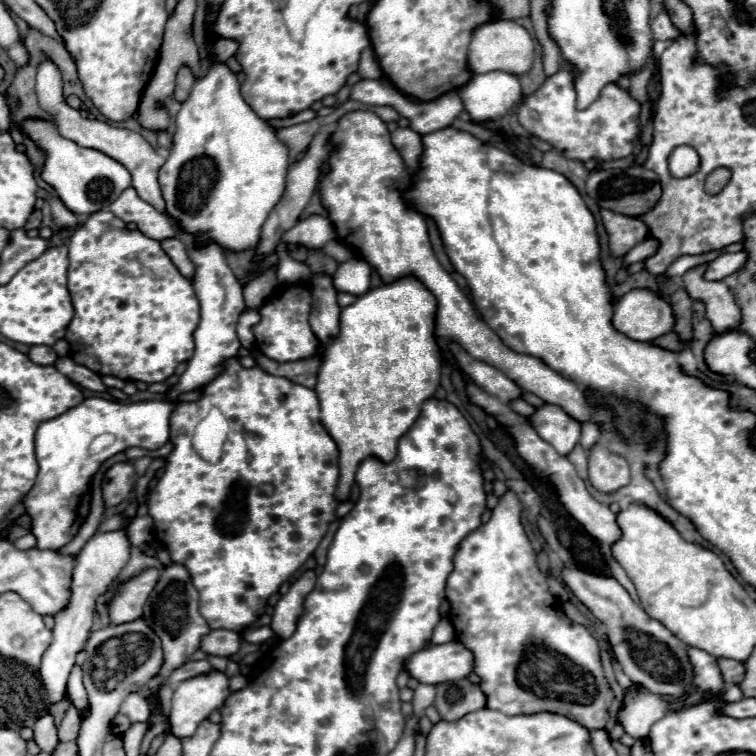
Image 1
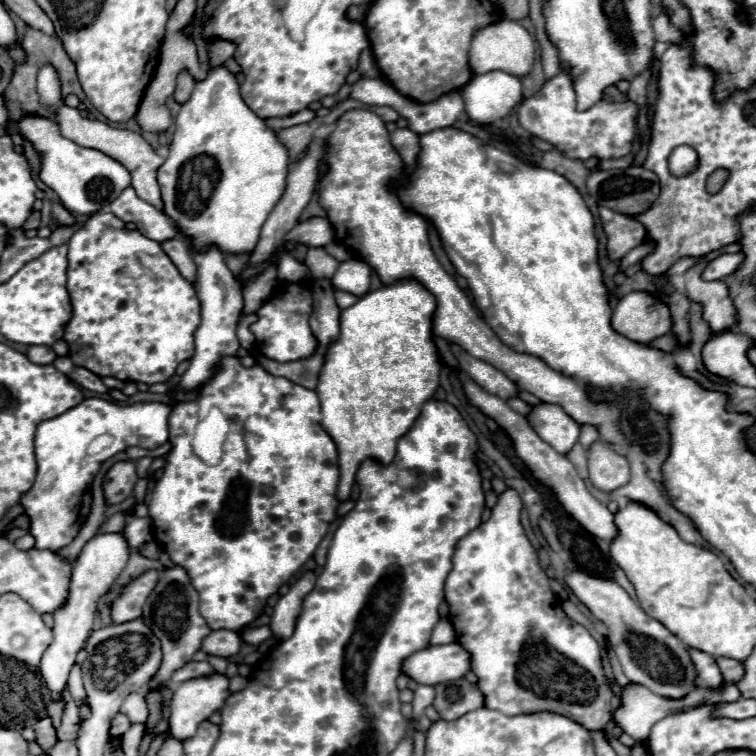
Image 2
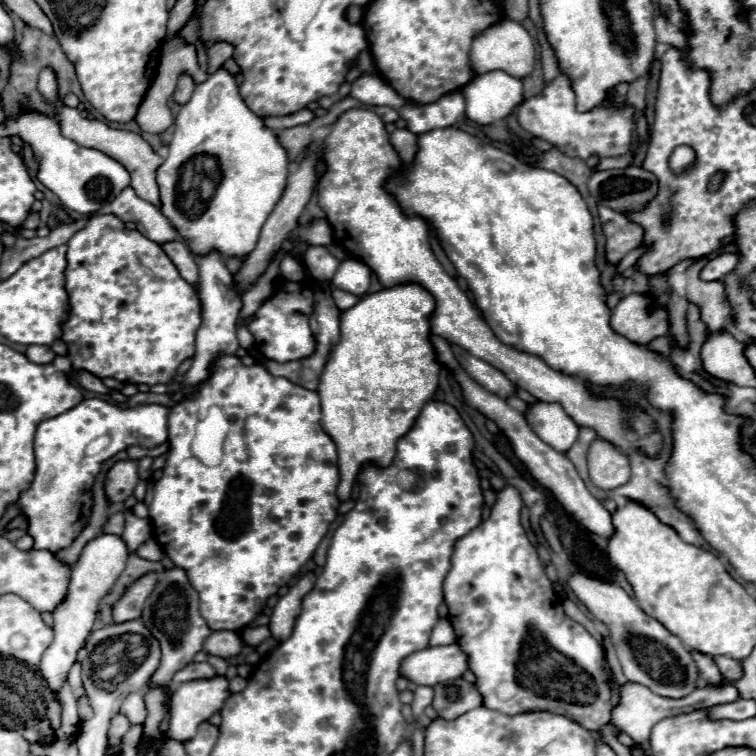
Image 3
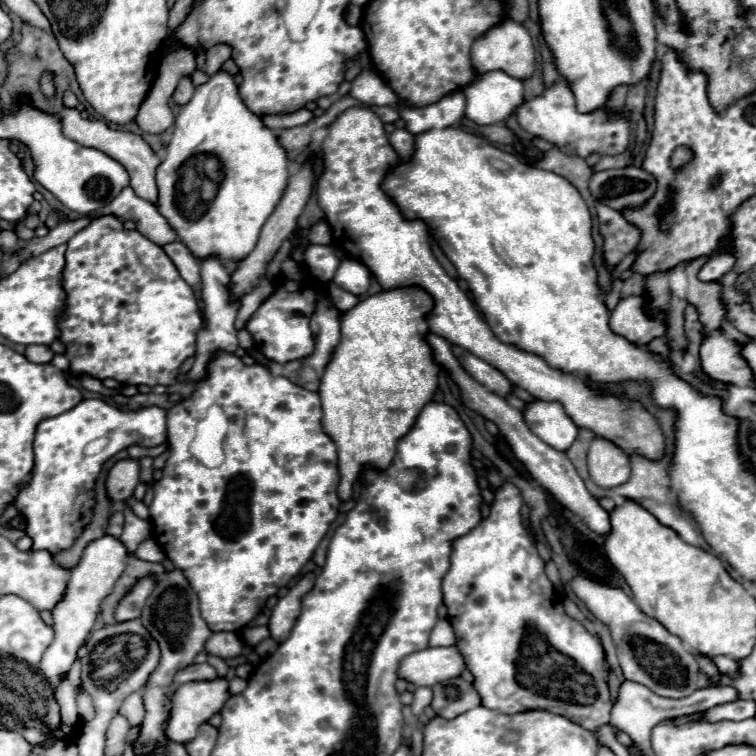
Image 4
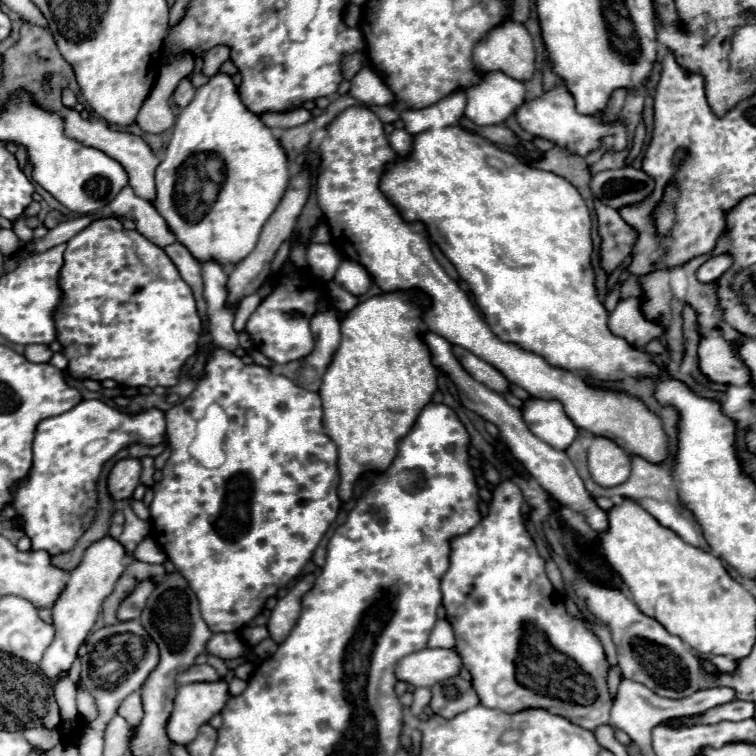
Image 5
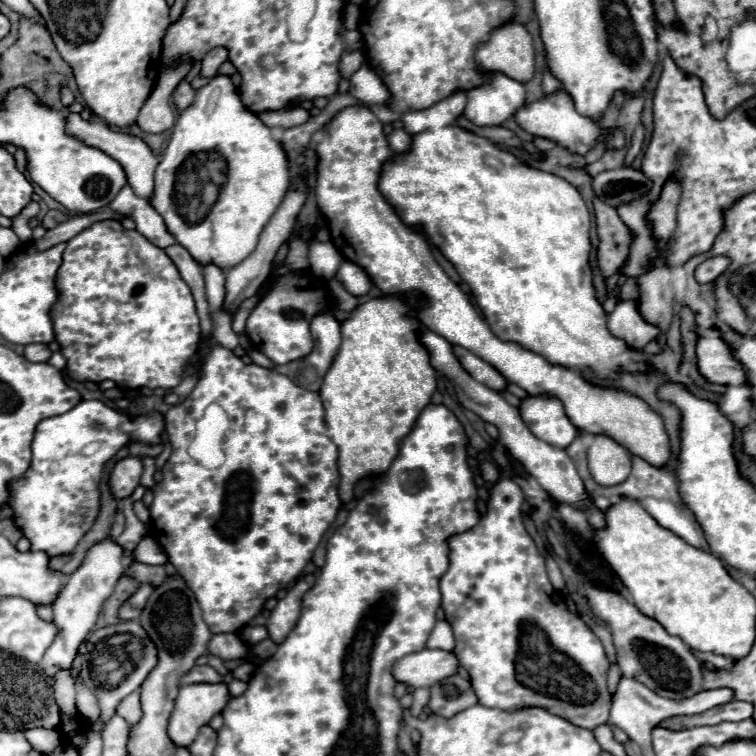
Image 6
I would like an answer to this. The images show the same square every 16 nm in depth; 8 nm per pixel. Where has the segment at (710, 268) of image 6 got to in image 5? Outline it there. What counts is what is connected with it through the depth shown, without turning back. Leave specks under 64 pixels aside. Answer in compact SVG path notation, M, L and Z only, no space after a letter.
M728 254L712 256L710 260L706 260L706 264L700 266L700 270L698 270L698 280L700 280L700 282L714 282L714 280L718 280L732 264L734 264L734 260L732 260L732 256L728 256Z

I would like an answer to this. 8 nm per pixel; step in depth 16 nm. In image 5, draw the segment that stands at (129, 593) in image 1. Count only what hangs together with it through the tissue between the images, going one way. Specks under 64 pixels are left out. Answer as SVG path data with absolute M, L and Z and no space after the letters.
M142 580L138 582L138 586L120 602L118 610L116 610L116 618L120 622L124 620L134 620L140 616L144 604L146 604L146 598L152 594L154 590L154 582L152 580Z

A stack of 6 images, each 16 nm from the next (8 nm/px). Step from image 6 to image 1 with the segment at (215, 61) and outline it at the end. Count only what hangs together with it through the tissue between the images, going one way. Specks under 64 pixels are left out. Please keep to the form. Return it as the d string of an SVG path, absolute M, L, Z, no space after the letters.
M218 38L218 40L212 44L212 54L214 54L214 58L216 58L218 62L222 62L222 60L228 60L230 56L234 56L236 48L238 48L236 40L232 40L232 38Z

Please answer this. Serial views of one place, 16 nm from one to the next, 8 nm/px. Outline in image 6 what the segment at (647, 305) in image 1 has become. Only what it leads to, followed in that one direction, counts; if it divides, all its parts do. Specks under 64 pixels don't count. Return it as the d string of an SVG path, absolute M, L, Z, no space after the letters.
M622 300L614 308L614 312L608 316L608 330L614 336L620 336L622 340L628 342L628 346L640 350L644 348L650 340L660 336L660 328L654 324L648 324L640 310L638 310L638 300Z

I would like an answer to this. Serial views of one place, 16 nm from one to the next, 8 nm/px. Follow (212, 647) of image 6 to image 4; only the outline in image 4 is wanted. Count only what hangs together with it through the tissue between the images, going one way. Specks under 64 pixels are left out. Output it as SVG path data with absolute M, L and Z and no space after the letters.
M214 632L206 644L204 644L204 650L208 654L214 654L214 656L220 656L224 660L228 658L234 658L242 652L242 640L236 632Z

